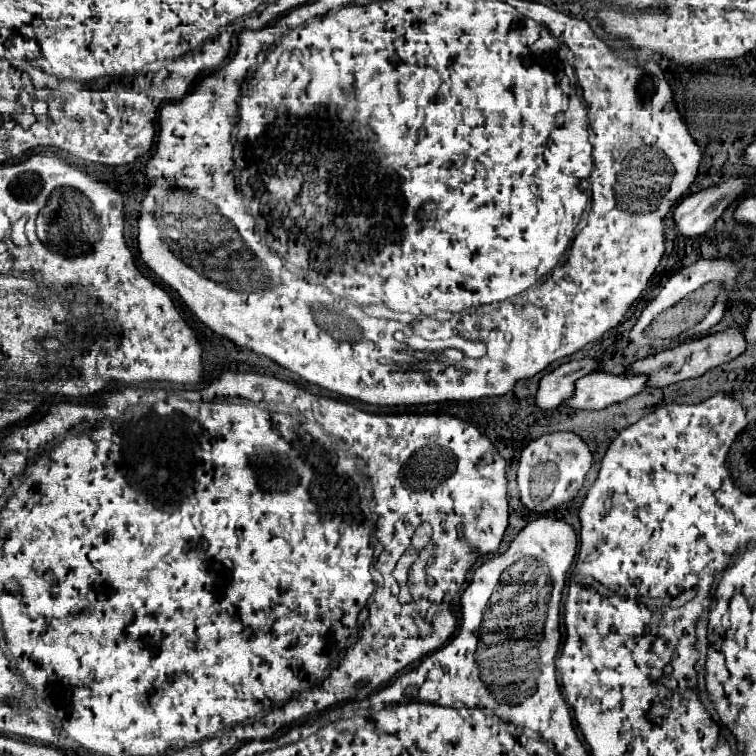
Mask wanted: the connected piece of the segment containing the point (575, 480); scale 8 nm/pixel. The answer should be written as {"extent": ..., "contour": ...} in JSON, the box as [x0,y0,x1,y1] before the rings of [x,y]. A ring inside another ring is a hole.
{"extent":[518,431,592,513],"contour":[[[568,431],[546,433],[534,441],[530,441],[518,459],[518,489],[520,499],[526,509],[536,513],[550,513],[558,505],[570,501],[580,491],[586,473],[592,465],[592,453],[586,441]]]}

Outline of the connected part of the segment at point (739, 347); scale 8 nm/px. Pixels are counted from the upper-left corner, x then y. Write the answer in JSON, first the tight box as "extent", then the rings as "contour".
{"extent":[628,327,748,387],"contour":[[[730,327],[730,329],[718,331],[718,333],[710,333],[706,337],[700,337],[700,339],[684,341],[684,343],[676,345],[674,349],[666,349],[666,351],[660,351],[656,355],[650,355],[646,359],[640,359],[634,365],[630,365],[628,371],[646,373],[650,377],[648,385],[652,385],[652,387],[666,387],[666,385],[676,383],[676,381],[700,377],[708,369],[718,367],[718,365],[742,355],[746,351],[746,347],[748,345],[746,345],[746,337],[742,337],[742,327]]]}

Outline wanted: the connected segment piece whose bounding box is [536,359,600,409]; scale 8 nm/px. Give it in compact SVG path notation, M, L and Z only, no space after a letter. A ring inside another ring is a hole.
M576 359L560 365L558 369L542 377L536 395L536 405L542 409L556 409L562 401L568 401L572 397L576 381L598 367L598 359Z

